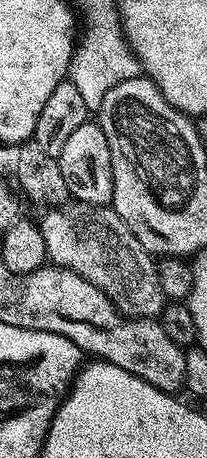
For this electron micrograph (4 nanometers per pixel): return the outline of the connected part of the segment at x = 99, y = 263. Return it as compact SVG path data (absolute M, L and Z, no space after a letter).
M66 205L61 209L50 209L40 226L46 242L46 254L51 264L66 267L80 277L92 281L100 290L113 300L123 314L132 317L158 317L168 300L160 289L158 264L155 256L140 245L138 238L124 225L122 218L115 213L113 206L92 207L89 205Z

